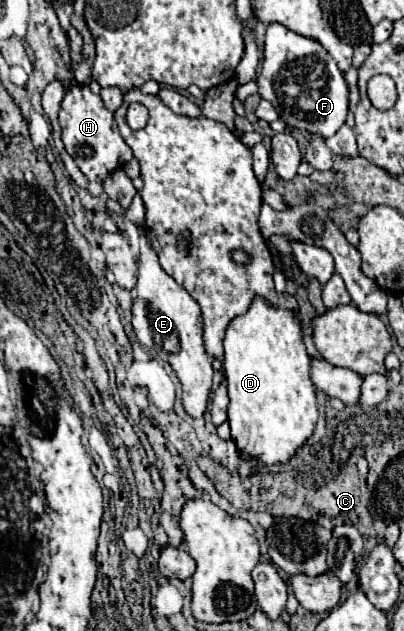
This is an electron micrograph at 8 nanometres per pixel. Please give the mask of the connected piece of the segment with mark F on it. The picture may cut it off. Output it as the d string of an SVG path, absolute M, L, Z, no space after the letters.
M271 23L265 35L265 59L257 77L259 95L273 103L291 129L331 137L347 117L349 87L331 55L313 39L293 33L281 23Z

